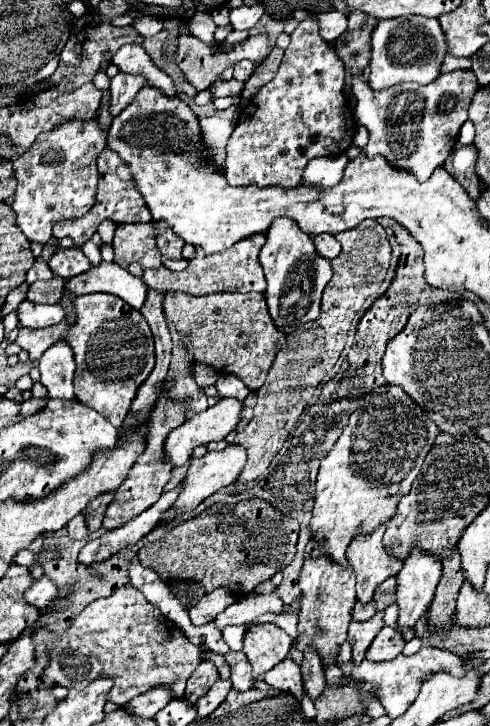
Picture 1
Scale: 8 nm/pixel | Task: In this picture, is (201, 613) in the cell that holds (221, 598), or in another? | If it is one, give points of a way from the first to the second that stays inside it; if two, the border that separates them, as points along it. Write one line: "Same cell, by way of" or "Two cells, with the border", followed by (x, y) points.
Same cell, by way of (211, 605)

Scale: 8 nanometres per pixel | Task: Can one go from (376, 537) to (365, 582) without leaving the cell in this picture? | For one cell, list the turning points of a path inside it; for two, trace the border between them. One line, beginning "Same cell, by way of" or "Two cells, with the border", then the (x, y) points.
Same cell, by way of (372, 581)

